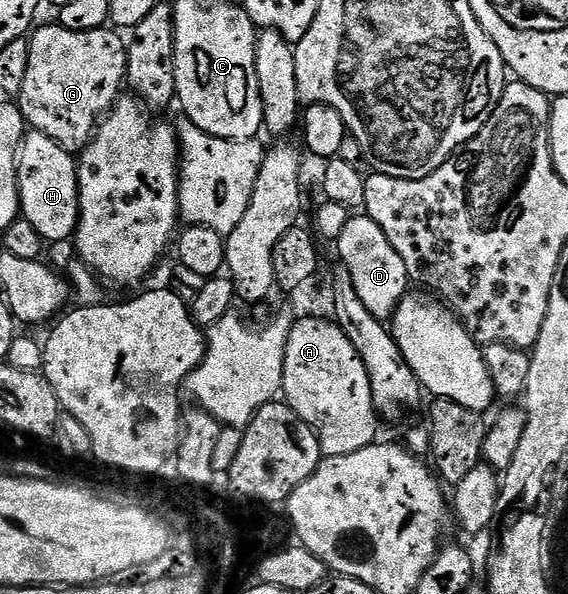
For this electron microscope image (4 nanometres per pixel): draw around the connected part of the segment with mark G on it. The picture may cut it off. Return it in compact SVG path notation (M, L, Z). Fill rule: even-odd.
M59 24L39 26L28 35L27 76L23 76L23 88L19 95L21 114L32 129L43 132L43 136L51 136L55 144L70 152L80 152L85 149L105 115L113 109L118 98L122 97L123 87L127 82L126 39L113 28L71 32Z

